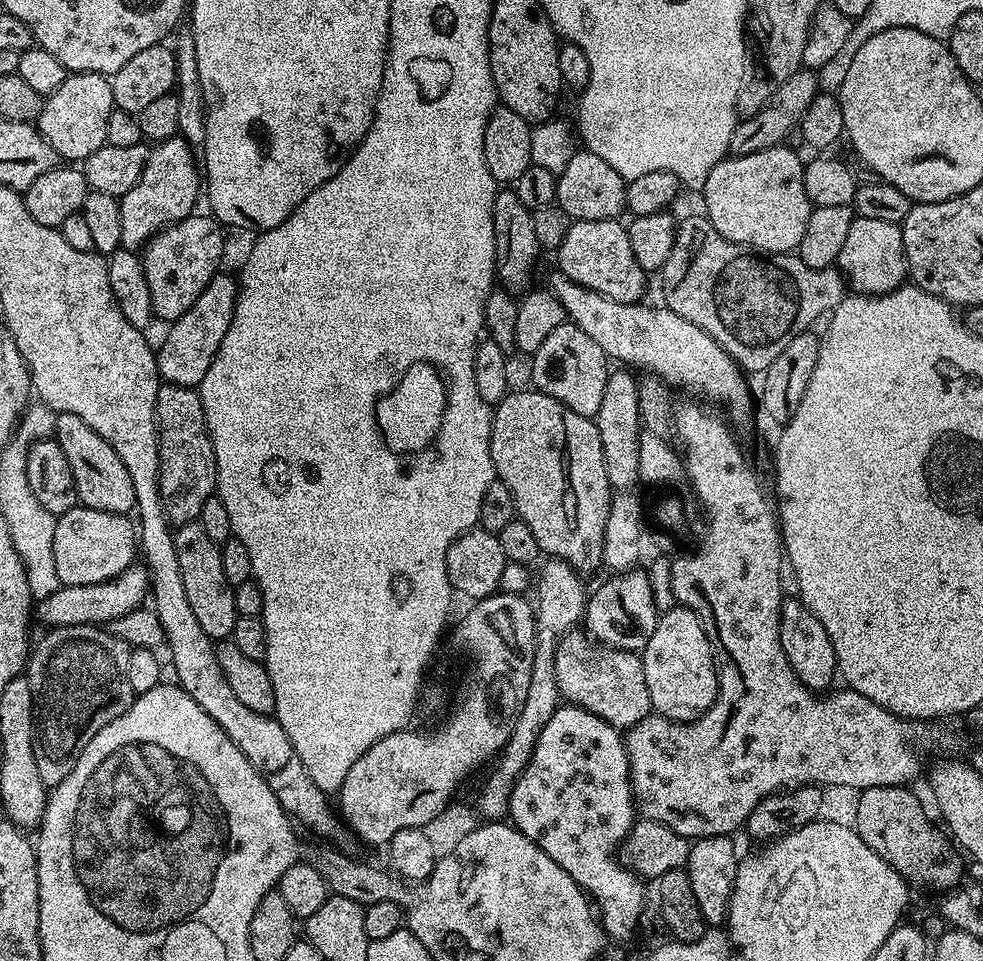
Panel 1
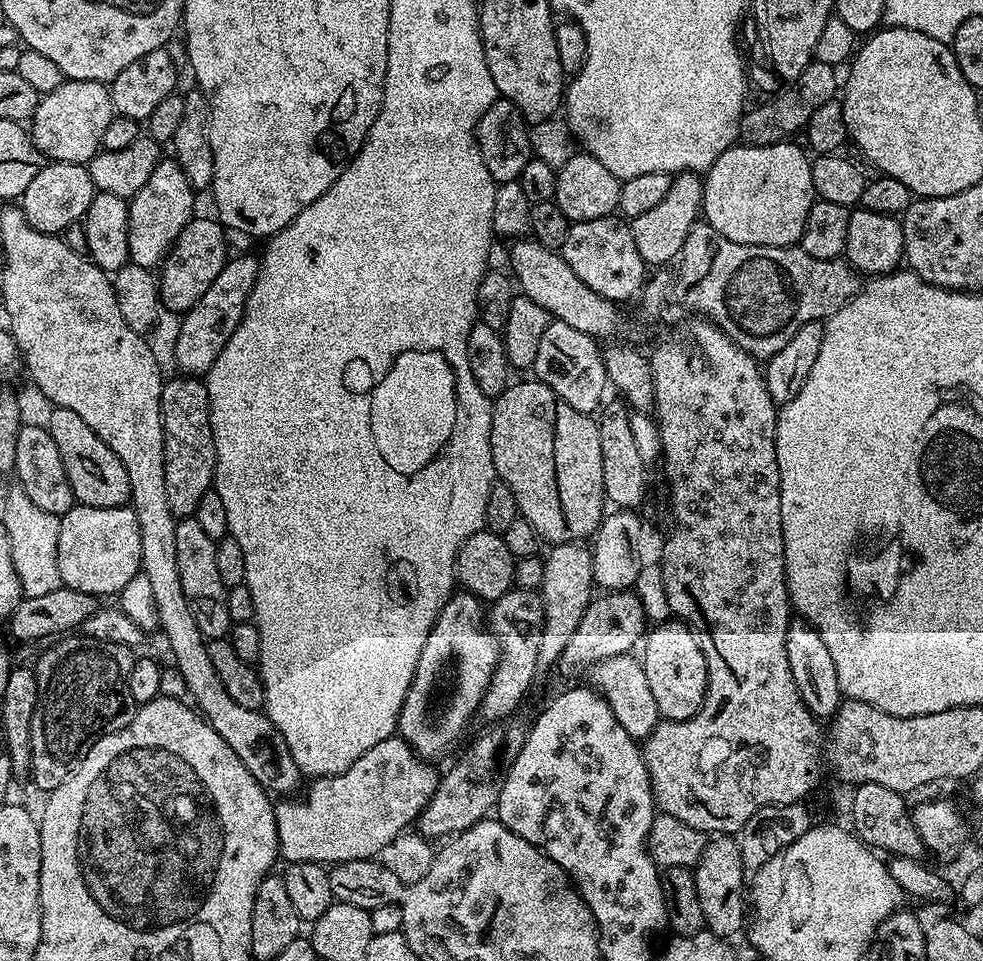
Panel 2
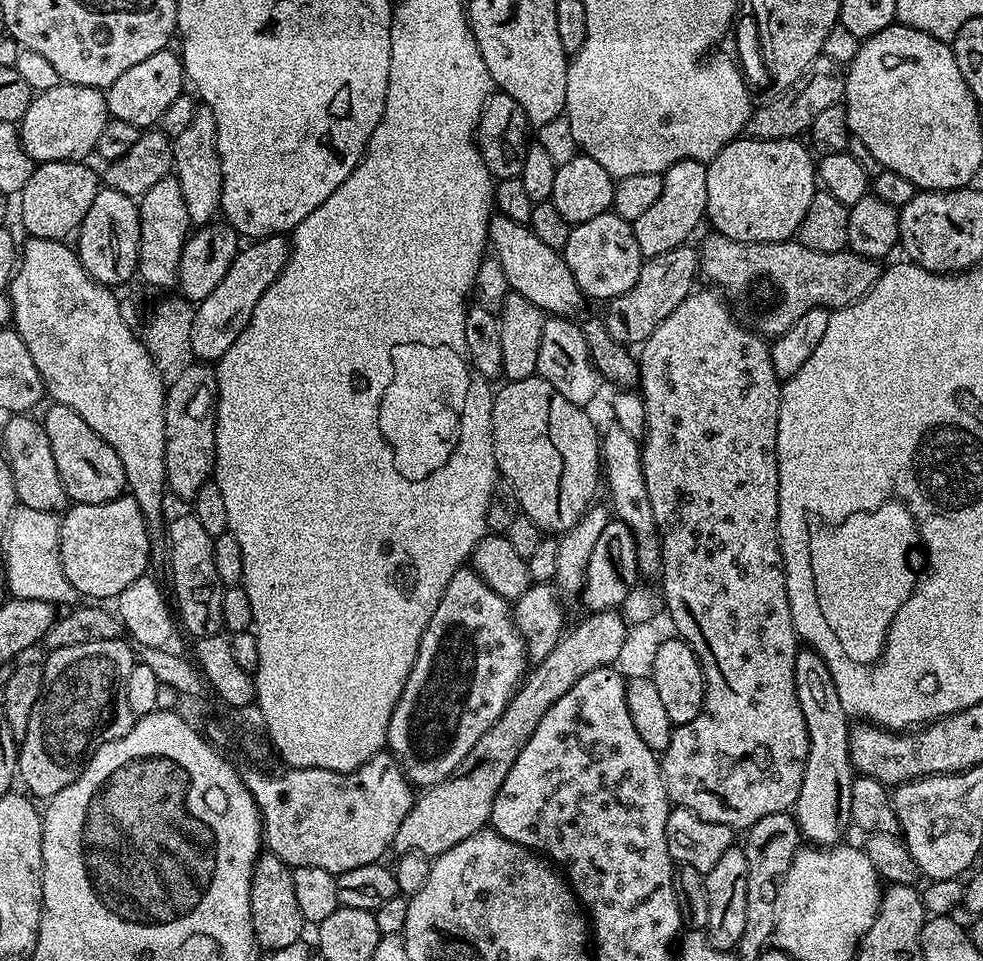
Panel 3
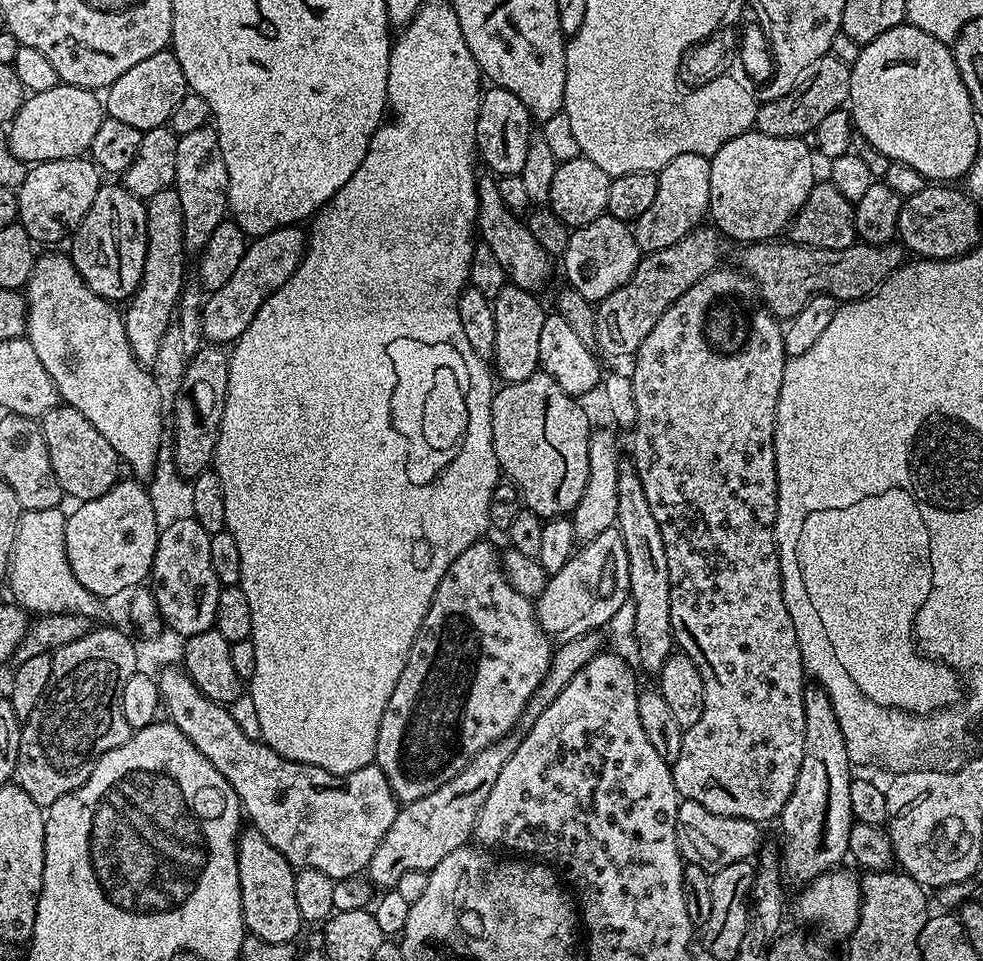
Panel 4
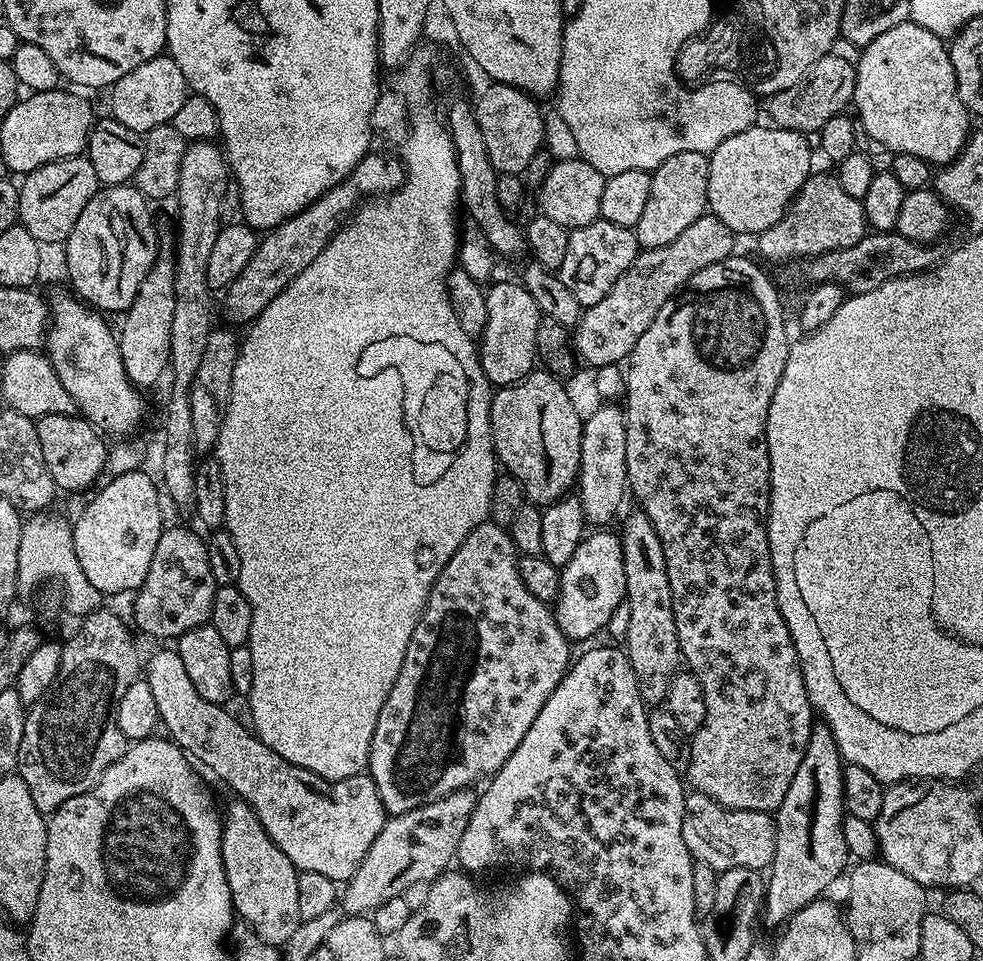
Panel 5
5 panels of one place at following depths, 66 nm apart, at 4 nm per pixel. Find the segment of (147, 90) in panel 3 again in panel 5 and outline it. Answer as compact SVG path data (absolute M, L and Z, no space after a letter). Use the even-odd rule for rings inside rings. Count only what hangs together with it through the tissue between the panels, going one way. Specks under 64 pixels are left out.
M161 54L150 58L150 62L142 62L142 66L134 66L134 70L130 70L130 74L118 78L118 82L112 85L110 89L112 112L110 112L110 116L111 119L122 122L122 126L130 126L130 130L145 134L154 130L156 126L171 124L174 114L178 114L182 102L186 102L189 94L188 83L182 70L178 70L178 62L174 62L172 57L167 54Z

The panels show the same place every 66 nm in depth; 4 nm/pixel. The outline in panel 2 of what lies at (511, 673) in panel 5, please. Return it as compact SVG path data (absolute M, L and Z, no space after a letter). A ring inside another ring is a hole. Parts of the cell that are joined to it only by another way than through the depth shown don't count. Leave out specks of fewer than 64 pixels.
M457 591L438 614L410 690L402 702L398 735L425 762L436 762L464 736L468 723L481 711L484 695L500 661L500 643L486 623L486 608L480 597Z

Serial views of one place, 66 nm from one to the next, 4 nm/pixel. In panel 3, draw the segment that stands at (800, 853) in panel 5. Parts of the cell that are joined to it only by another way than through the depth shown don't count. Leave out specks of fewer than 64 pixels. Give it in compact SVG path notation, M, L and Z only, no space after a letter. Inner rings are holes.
M804 646L797 651L794 686L798 706L802 706L802 718L806 718L808 735L804 777L794 809L796 825L809 845L835 846L845 839L844 827L849 827L852 818L850 790L854 769L850 751L850 717L842 706L842 698L838 698L838 686L834 686L830 666L826 666L824 659L810 647Z

